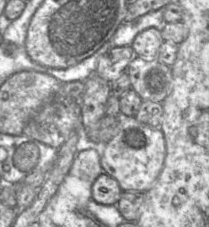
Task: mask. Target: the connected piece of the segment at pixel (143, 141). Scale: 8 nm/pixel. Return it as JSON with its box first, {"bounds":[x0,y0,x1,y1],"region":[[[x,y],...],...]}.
{"bounds":[100,116,166,192],"region":[[[120,116],[116,135],[100,148],[103,173],[113,177],[122,191],[147,192],[156,183],[164,166],[166,142],[158,127],[139,122],[135,116]]]}

